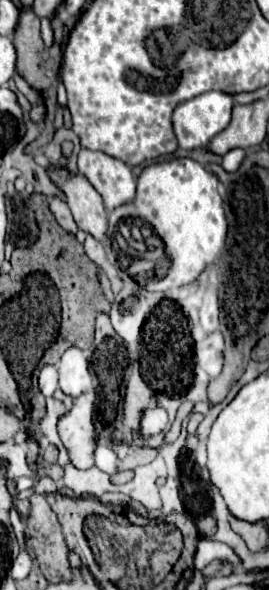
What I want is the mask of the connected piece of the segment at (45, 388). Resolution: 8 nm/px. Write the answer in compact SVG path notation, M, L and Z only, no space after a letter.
M44 365L38 375L38 387L44 397L52 397L58 389L58 371L54 365Z

